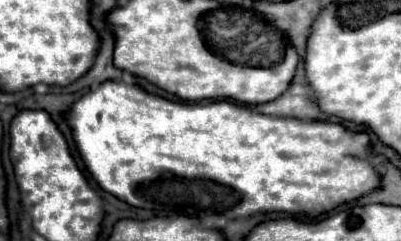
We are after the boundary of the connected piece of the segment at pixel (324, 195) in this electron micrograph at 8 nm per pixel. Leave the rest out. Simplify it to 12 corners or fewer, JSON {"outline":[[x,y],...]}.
{"outline":[[103,82],[65,122],[101,190],[171,216],[317,216],[369,136]]}

